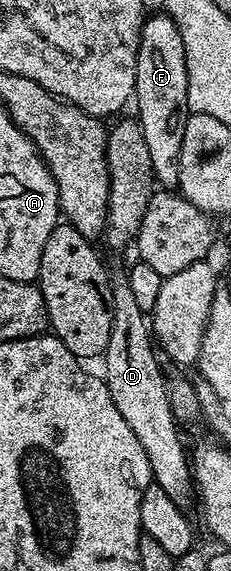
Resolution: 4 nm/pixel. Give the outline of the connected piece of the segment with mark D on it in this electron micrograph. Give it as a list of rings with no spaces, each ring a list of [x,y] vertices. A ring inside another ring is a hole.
[[[126,282],[114,284],[111,312],[113,329],[105,352],[105,382],[113,397],[113,405],[117,405],[121,417],[125,417],[129,429],[133,429],[133,437],[141,441],[141,449],[145,449],[145,457],[149,457],[153,482],[161,485],[161,489],[165,489],[179,507],[186,508],[187,502],[193,499],[193,463],[189,451],[183,448],[183,439],[179,436],[180,424],[171,410],[169,383],[163,380],[163,371],[159,368],[160,356],[153,346],[148,316],[137,306],[133,289],[129,289]]]

